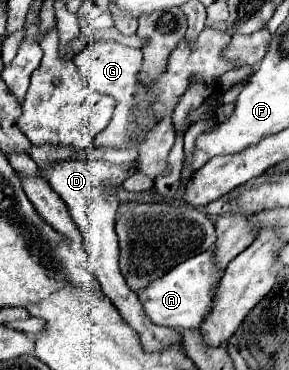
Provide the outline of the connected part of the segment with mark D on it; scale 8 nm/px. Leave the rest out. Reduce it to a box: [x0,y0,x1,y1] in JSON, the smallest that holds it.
[44,159,180,351]

